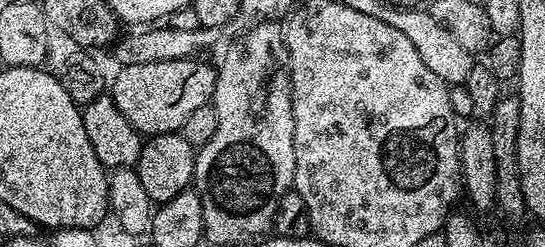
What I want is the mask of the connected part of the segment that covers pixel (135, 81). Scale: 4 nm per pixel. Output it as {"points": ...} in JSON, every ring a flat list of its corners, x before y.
{"points":[[177,59,169,63,137,63,136,65,124,65,118,71,115,82,110,82,109,95,117,103,117,111,129,119,129,123,141,135,156,137,162,133,178,133,182,130,185,119,197,111,197,107,205,107,215,96,215,74,203,59]]}

